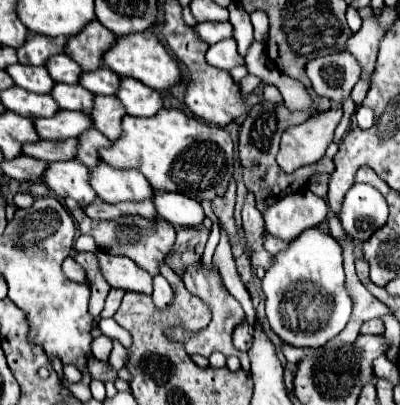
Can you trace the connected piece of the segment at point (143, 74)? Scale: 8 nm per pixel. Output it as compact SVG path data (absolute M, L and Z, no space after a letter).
M151 30L119 38L117 44L103 56L103 64L109 66L119 76L135 78L153 90L169 90L181 82L179 62L167 52L167 48L159 42L159 38Z

